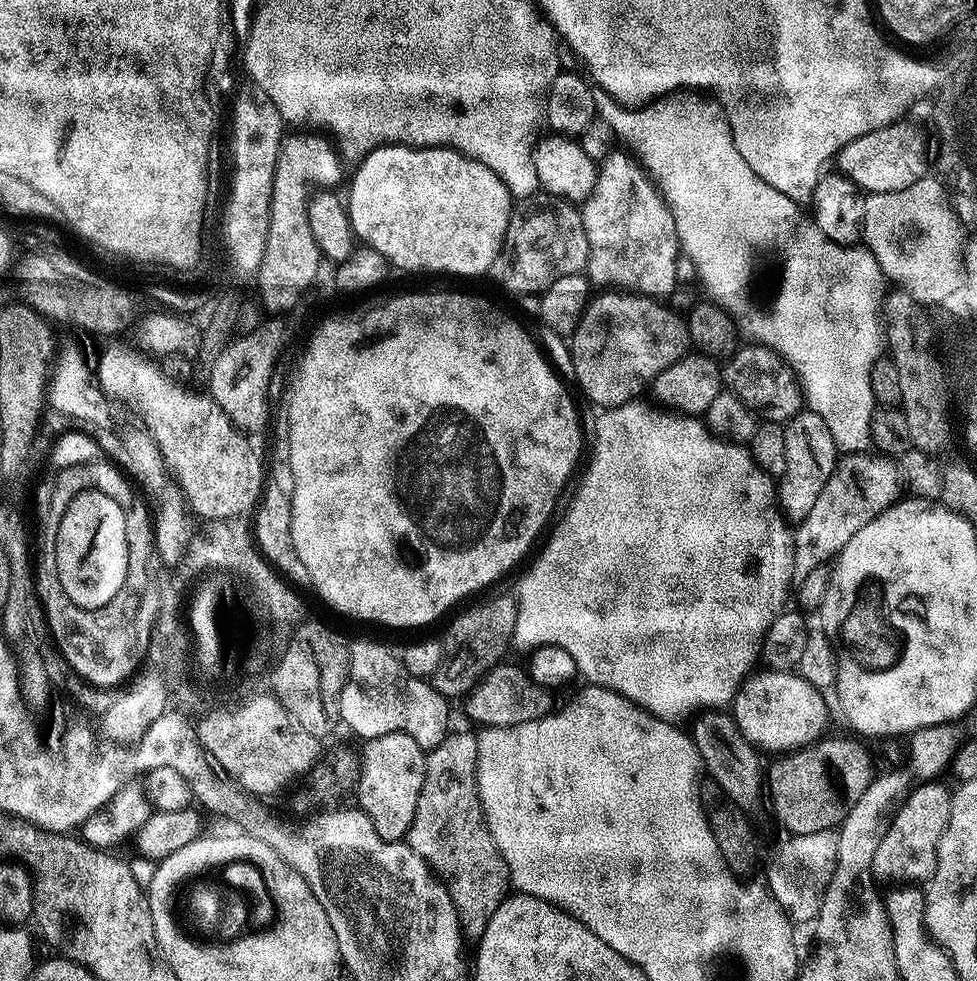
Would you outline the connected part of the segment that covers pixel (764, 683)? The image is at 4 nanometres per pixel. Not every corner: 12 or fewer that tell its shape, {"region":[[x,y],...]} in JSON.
{"region":[[760,670],[730,715],[758,750],[825,735],[828,704],[798,674]]}

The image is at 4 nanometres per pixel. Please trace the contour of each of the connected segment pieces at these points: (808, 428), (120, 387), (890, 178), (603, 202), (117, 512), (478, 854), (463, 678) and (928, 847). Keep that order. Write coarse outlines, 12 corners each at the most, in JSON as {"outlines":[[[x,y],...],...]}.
{"outlines":[[[801,410],[784,424],[778,507],[810,514],[838,463],[826,422]],[[101,354],[203,521],[243,517],[265,465],[211,395],[159,363]],[[887,124],[838,153],[868,194],[906,190],[930,172],[924,132]],[[627,151],[580,208],[600,290],[667,298],[680,239]],[[80,492],[55,528],[66,598],[101,608],[126,582],[128,512]],[[478,742],[427,753],[406,842],[479,942],[510,892],[484,820]],[[496,596],[458,617],[464,660],[430,677],[449,698],[467,697],[512,644],[516,598]],[[913,788],[875,851],[875,879],[931,880],[952,792]]]}

